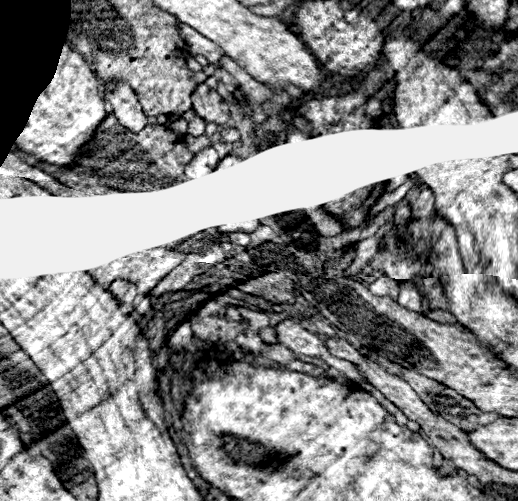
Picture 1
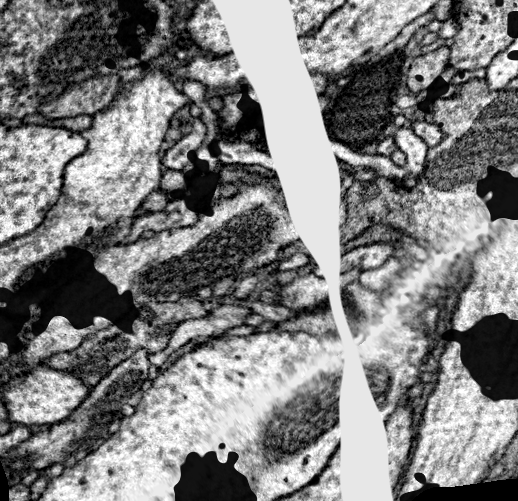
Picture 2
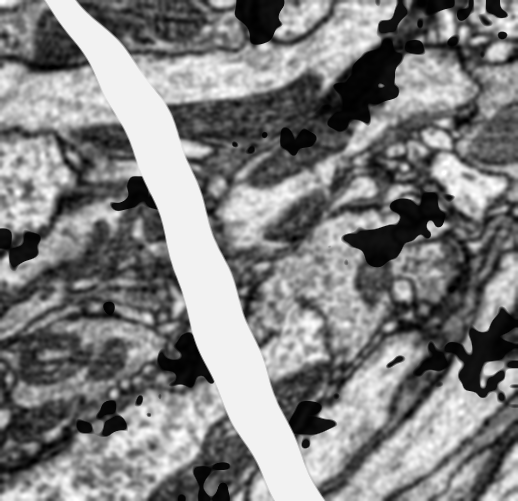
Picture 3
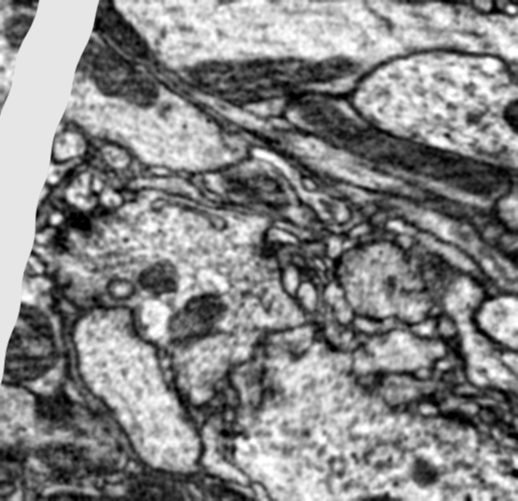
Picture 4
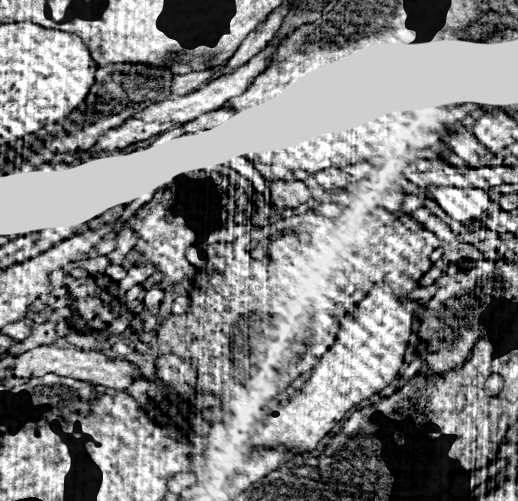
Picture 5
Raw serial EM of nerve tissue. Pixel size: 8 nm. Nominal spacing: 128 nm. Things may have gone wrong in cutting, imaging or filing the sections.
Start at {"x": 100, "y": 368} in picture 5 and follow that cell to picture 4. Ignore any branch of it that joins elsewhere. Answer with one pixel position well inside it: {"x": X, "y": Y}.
{"x": 401, "y": 351}

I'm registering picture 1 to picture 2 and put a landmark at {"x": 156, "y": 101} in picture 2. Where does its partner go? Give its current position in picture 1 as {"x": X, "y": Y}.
{"x": 418, "y": 110}

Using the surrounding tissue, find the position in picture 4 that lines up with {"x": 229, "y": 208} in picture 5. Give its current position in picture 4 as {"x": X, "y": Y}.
{"x": 227, "y": 194}

